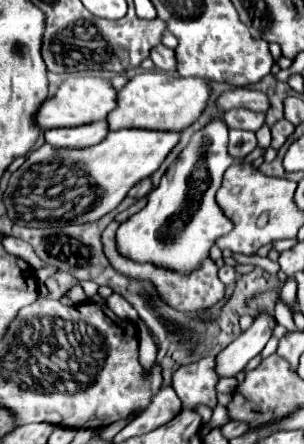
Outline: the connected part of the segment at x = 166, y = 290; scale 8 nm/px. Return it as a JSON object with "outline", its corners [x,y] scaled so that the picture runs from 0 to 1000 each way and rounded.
{"outline":[[[362,500],[362,505],[342,514],[336,554],[342,554],[342,572],[349,572],[355,590],[368,590],[368,599],[382,604],[388,617],[408,617],[408,622],[441,626],[441,631],[500,635],[500,644],[513,649],[513,662],[526,662],[526,676],[539,676],[539,680],[546,680],[553,689],[566,689],[572,698],[645,703],[645,698],[658,698],[658,694],[691,694],[691,689],[704,689],[717,676],[730,676],[730,667],[737,667],[737,640],[717,631],[720,604],[697,581],[668,586],[661,601],[651,608],[638,608],[625,622],[592,622],[592,617],[559,613],[559,608],[526,608],[526,604],[507,604],[500,595],[447,595],[447,590],[434,590],[434,586],[401,581],[401,577],[382,568],[382,541],[375,541],[382,514],[388,514],[388,500]]]}

